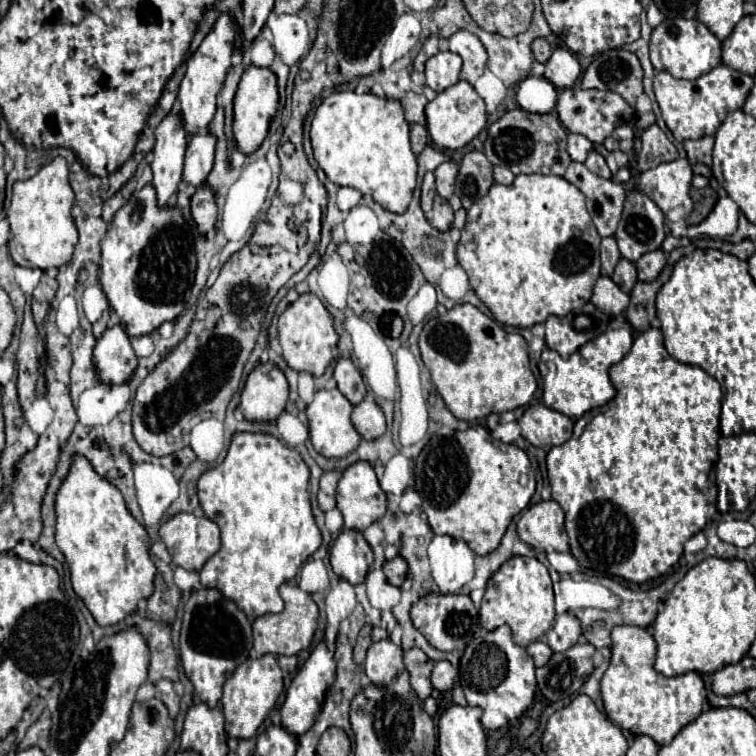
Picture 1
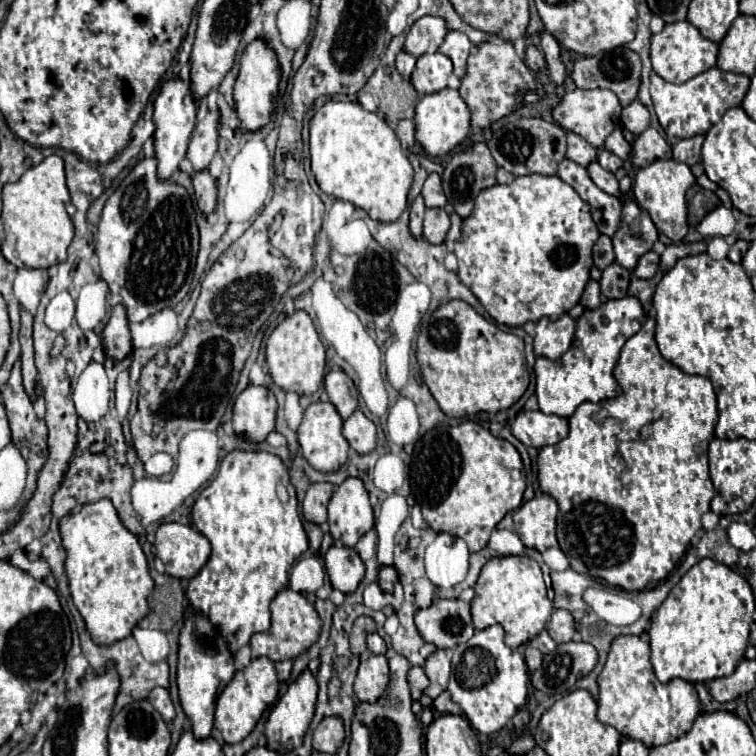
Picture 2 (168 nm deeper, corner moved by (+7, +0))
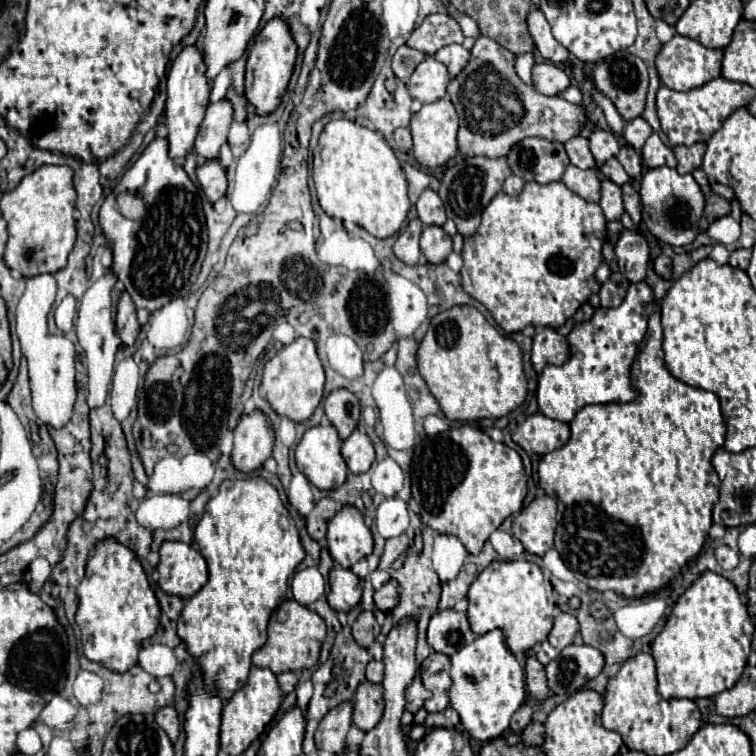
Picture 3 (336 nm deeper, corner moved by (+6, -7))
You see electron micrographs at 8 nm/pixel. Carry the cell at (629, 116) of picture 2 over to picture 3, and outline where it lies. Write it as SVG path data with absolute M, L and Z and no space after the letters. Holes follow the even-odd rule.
M637 117L637 119L633 119L633 121L629 121L629 123L625 125L623 137L625 137L625 141L627 141L635 151L641 151L643 143L647 141L647 137L649 137L651 133L653 133L653 129L649 127L649 123L647 123L645 119Z

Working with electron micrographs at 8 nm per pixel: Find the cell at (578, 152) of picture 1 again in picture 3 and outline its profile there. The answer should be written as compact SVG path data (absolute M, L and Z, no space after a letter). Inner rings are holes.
M577 135L577 137L569 139L565 143L565 151L567 151L567 155L569 155L569 159L575 167L579 167L579 169L597 169L595 159L589 151L589 139L587 137Z

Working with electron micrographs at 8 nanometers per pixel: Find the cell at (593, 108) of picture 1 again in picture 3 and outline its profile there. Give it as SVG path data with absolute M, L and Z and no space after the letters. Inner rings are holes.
M593 131L589 141L591 141L591 153L593 153L599 167L607 159L611 159L611 157L615 157L619 153L619 143L613 137L613 133L609 133L609 131Z

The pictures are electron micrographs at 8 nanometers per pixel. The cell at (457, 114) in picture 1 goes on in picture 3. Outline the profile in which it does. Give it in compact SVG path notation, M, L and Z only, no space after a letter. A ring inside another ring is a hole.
M439 99L435 103L423 105L413 117L411 117L411 135L413 135L413 157L419 165L435 169L445 165L451 157L457 153L457 127L459 119L455 113L455 107L449 99Z

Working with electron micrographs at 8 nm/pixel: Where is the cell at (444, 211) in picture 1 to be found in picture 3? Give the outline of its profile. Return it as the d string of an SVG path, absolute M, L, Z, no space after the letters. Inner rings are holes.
M425 227L421 233L421 251L429 263L445 263L451 253L451 237L441 227Z

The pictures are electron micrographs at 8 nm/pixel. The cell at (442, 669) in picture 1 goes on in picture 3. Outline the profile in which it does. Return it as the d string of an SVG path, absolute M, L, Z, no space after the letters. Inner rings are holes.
M435 651L421 663L421 681L425 689L433 693L431 699L425 701L427 713L441 713L449 707L449 695L447 695L451 687L449 667L451 667L449 657Z

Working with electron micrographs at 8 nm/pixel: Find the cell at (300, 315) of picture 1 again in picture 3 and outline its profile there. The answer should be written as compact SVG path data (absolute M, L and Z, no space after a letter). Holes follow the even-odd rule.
M303 337L295 339L291 345L285 345L265 365L263 379L261 379L265 399L269 401L273 411L295 423L305 423L313 415L315 407L323 397L323 383L325 383L325 373L321 371L321 361L317 357L315 343Z

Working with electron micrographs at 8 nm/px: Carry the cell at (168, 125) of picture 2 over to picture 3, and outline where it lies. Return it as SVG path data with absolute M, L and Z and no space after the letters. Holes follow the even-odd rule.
M185 45L183 51L175 57L171 71L167 75L167 103L165 103L165 115L167 115L167 129L169 129L169 155L171 157L185 157L195 143L195 135L199 131L199 123L203 121L211 83L205 75L205 61L203 51L197 45Z

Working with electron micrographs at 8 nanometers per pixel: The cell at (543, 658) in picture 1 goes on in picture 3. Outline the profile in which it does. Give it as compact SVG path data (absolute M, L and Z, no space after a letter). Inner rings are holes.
M529 657L525 665L525 681L527 681L527 691L531 697L537 699L547 699L551 695L547 687L547 677L545 677L545 667L537 661L537 657Z

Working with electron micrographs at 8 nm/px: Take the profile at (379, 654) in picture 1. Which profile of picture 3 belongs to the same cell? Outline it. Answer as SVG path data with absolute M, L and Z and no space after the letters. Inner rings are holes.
M361 683L353 699L353 725L363 733L377 727L383 715L383 687L375 683Z

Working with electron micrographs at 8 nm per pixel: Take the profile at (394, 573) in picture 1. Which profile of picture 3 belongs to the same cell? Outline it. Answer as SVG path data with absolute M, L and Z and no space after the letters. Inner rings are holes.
M393 581L385 583L379 591L375 591L375 605L379 611L389 613L397 607L399 603L399 593L397 593L397 585Z

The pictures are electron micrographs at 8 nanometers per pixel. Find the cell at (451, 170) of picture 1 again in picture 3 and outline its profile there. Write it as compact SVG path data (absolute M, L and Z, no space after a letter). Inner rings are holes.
M431 189L423 191L419 201L415 203L417 207L417 215L421 219L421 223L427 227L427 225L443 225L447 221L445 217L445 207L443 207L443 201L439 199L439 195Z

